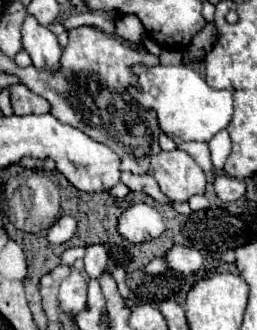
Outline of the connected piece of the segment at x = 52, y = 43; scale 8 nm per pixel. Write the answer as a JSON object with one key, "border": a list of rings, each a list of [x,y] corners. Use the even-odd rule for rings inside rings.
{"border":[[[26,17],[22,27],[22,43],[24,49],[32,57],[32,65],[44,71],[60,71],[60,55],[62,47],[58,37],[44,25],[40,25],[34,17]]]}

